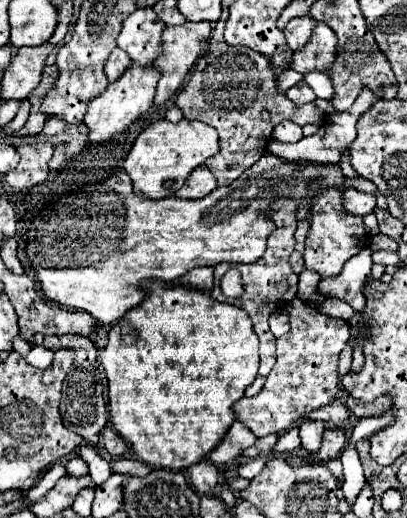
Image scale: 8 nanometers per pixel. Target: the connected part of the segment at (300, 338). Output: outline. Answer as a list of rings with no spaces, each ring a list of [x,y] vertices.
[[[293,299],[285,305],[285,313],[291,319],[287,335],[277,339],[277,363],[265,379],[263,389],[255,397],[241,397],[233,405],[237,421],[241,421],[255,437],[269,433],[281,435],[295,423],[299,423],[309,411],[329,405],[339,391],[339,353],[345,349],[351,333],[349,321],[333,319],[317,311],[317,307],[305,305],[301,299]]]

